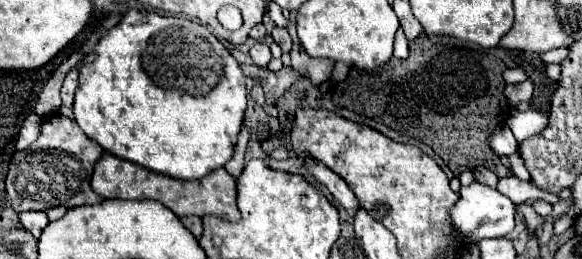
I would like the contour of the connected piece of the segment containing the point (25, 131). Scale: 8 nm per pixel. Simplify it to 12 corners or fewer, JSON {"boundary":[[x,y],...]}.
{"boundary":[[28,114],[18,140],[16,150],[26,148],[38,138],[42,118]]}

